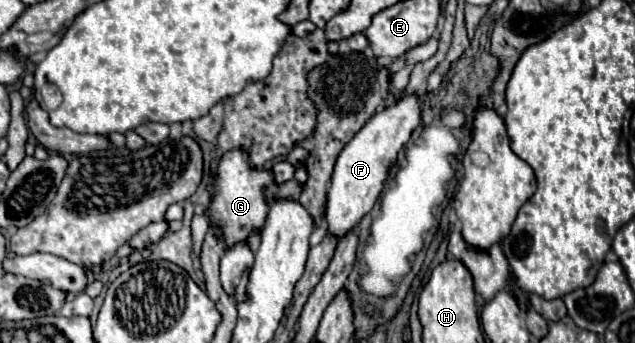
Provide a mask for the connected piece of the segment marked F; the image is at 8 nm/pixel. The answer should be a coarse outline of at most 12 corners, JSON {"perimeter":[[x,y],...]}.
{"perimeter":[[420,97],[374,113],[344,145],[326,205],[342,237],[372,209],[420,125]]}

